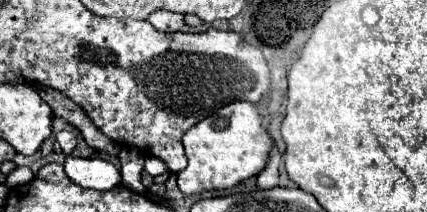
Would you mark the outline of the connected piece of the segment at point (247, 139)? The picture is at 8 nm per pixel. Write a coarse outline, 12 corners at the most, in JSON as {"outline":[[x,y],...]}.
{"outline":[[231,102],[183,136],[183,194],[259,174],[273,140]]}

